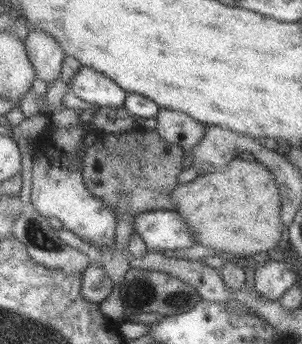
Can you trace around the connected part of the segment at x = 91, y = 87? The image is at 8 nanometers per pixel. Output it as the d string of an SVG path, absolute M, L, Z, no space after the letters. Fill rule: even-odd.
M84 66L75 73L68 87L76 97L94 107L123 107L127 94L110 78Z

